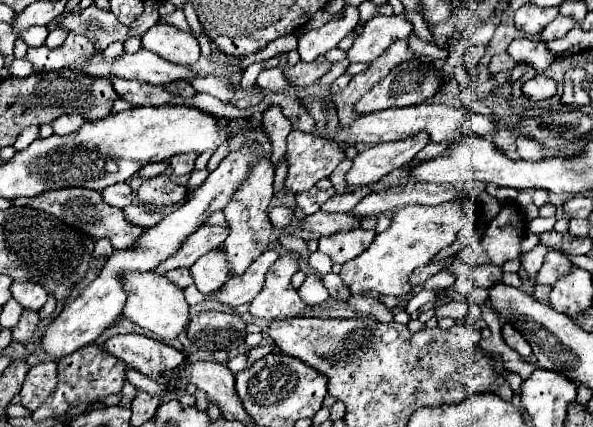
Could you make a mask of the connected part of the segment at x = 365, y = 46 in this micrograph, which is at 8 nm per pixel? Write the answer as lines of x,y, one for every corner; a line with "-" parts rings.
375,16
371,18
363,30
357,34
353,46
347,50
349,62
365,62
371,64
381,54
387,52
391,42
405,40
413,32
413,24
399,16

